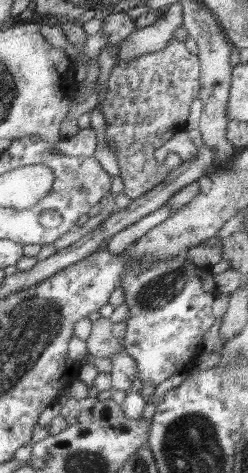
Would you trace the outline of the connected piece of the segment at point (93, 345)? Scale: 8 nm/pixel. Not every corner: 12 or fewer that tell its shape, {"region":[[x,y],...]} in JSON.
{"region":[[108,318],[94,320],[88,354],[112,358],[124,352]]}

